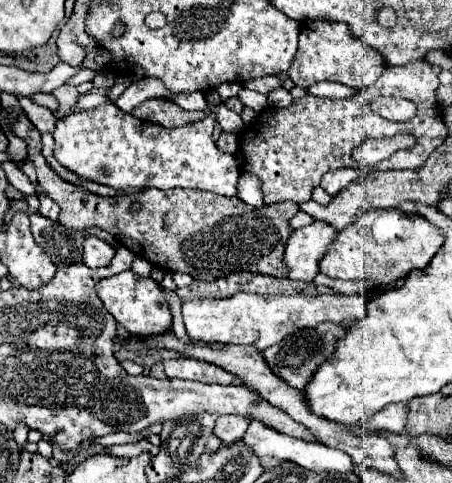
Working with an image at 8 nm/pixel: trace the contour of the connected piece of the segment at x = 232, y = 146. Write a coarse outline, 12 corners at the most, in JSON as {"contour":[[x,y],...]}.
{"contour":[[220,134],[218,148],[234,154],[238,146],[236,134]]}

